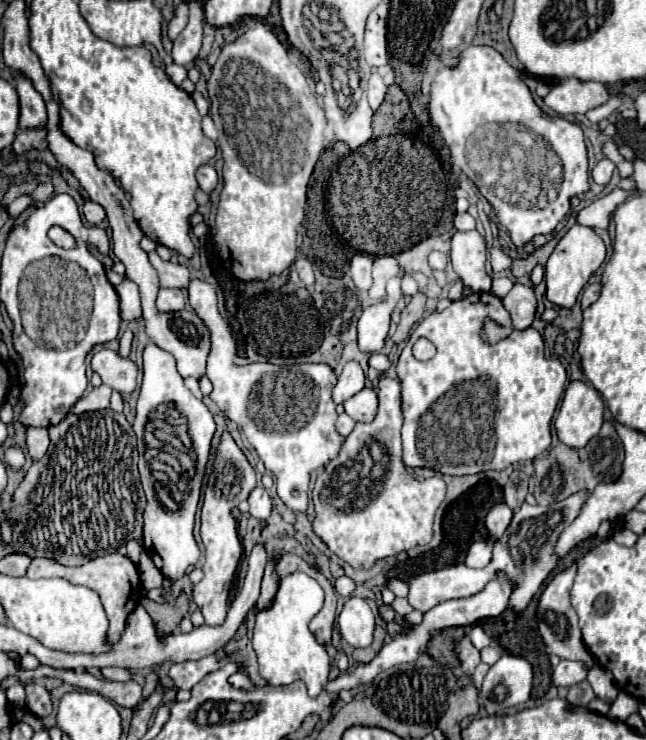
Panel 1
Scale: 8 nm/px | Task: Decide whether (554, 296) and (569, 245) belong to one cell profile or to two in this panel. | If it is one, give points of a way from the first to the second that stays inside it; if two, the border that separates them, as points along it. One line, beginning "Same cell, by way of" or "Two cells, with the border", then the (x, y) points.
Same cell, by way of (567, 259)

